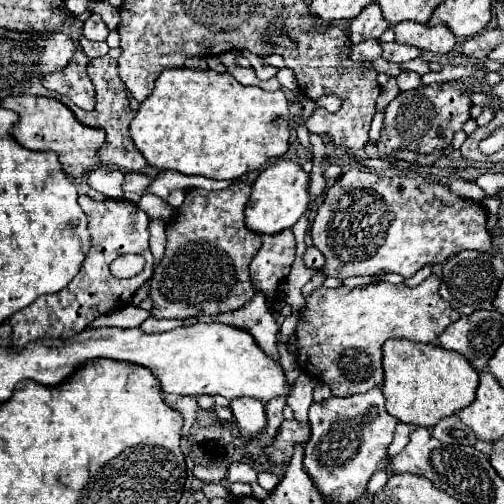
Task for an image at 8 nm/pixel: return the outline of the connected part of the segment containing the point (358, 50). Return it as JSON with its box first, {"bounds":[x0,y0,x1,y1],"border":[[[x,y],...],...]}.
{"bounds":[350,41,380,61],"border":[[[364,41],[364,43],[358,43],[350,49],[350,59],[352,61],[374,61],[380,57],[380,41]]]}

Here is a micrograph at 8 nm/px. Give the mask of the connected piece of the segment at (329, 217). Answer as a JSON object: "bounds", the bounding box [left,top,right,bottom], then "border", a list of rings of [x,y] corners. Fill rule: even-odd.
{"bounds":[310,167,492,281],"border":[[[352,167],[326,191],[326,199],[318,207],[310,235],[314,239],[314,247],[326,257],[324,273],[328,277],[336,277],[340,281],[352,275],[380,273],[398,273],[402,277],[412,277],[424,265],[444,263],[450,255],[456,255],[460,251],[492,249],[492,235],[486,229],[486,219],[488,213],[478,201],[452,193],[450,187],[440,181],[404,175],[390,177]]]}

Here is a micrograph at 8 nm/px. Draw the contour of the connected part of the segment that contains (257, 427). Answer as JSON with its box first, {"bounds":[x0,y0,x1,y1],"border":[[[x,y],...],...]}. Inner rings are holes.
{"bounds":[230,397,266,443],"border":[[[238,397],[232,399],[230,409],[238,423],[238,431],[246,443],[250,443],[250,439],[254,439],[260,431],[264,431],[266,417],[262,401],[256,401],[252,397]]]}

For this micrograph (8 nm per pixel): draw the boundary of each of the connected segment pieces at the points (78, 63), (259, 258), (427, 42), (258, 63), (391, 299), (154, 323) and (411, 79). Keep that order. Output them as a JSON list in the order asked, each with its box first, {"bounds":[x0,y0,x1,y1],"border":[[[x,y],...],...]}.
[{"bounds":[42,45,96,111],"border":[[[78,45],[78,51],[74,53],[68,67],[64,67],[60,73],[44,75],[42,85],[50,91],[56,91],[56,93],[68,97],[80,109],[90,111],[90,109],[94,109],[96,99],[94,99],[92,81],[86,75],[86,65],[88,65],[88,57],[80,51],[80,45]]]},{"bounds":[250,229,296,303],"border":[[[292,229],[278,235],[262,237],[262,245],[250,263],[250,281],[256,293],[264,293],[272,303],[278,297],[280,285],[286,281],[296,257],[296,239]]]},{"bounds":[392,21,456,53],"border":[[[402,21],[400,25],[394,25],[392,29],[396,33],[396,41],[398,43],[414,45],[414,47],[418,47],[422,51],[448,53],[456,45],[456,37],[444,25],[428,27],[426,23]]]},{"bounds":[240,50,278,79],"border":[[[241,50],[240,53],[250,61],[250,67],[254,69],[254,73],[256,73],[256,77],[258,77],[258,79],[270,79],[270,77],[274,77],[274,75],[278,73],[278,69],[276,69],[276,67],[266,65],[266,63],[264,63],[264,59],[260,59],[258,55],[252,55],[252,53],[247,50]]]},{"bounds":[296,275,460,397],"border":[[[430,275],[426,281],[422,281],[418,287],[410,289],[404,285],[390,285],[390,283],[370,283],[364,287],[336,287],[326,289],[318,287],[312,291],[306,299],[306,309],[298,319],[296,335],[298,335],[298,365],[302,371],[308,373],[326,383],[334,397],[348,397],[356,393],[364,393],[372,387],[382,385],[382,345],[386,339],[408,339],[416,343],[434,343],[438,335],[452,323],[460,319],[460,313],[452,309],[444,299],[438,295],[440,277]]]},{"bounds":[140,316,184,333],"border":[[[150,316],[140,326],[146,333],[161,333],[184,325],[183,320],[179,319],[156,319]]]},{"bounds":[398,71,420,91],"border":[[[402,71],[398,77],[398,87],[400,91],[410,91],[410,89],[416,89],[420,85],[420,75],[414,73],[414,71]]]}]

